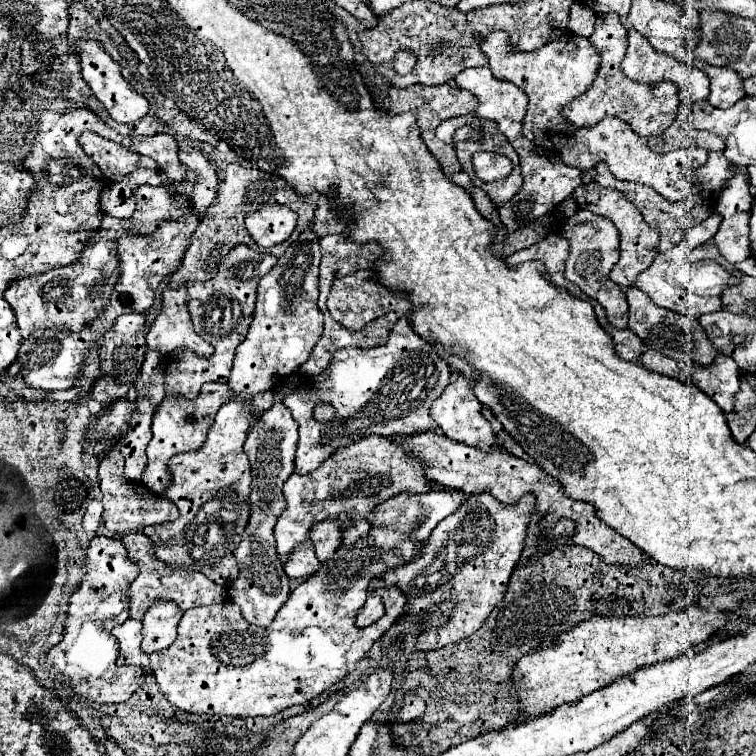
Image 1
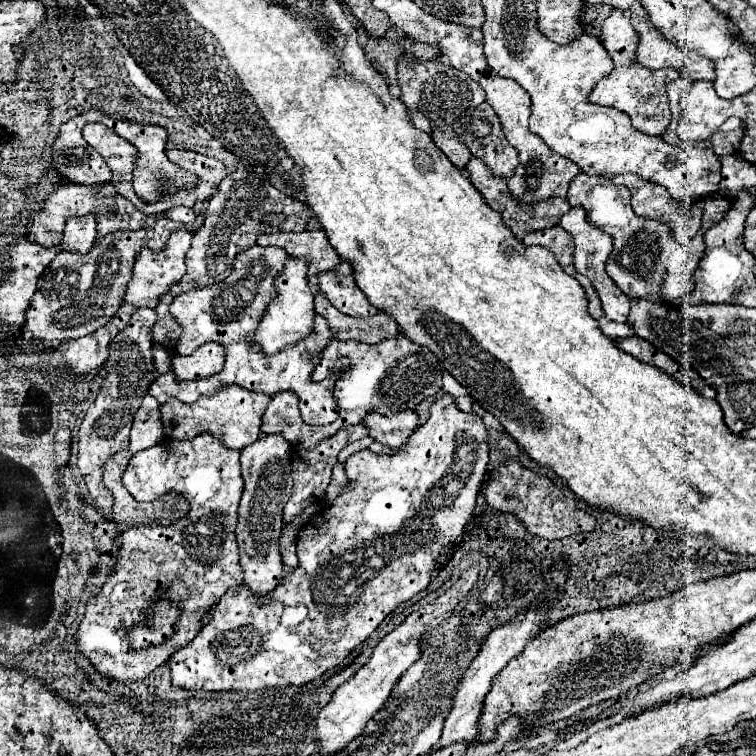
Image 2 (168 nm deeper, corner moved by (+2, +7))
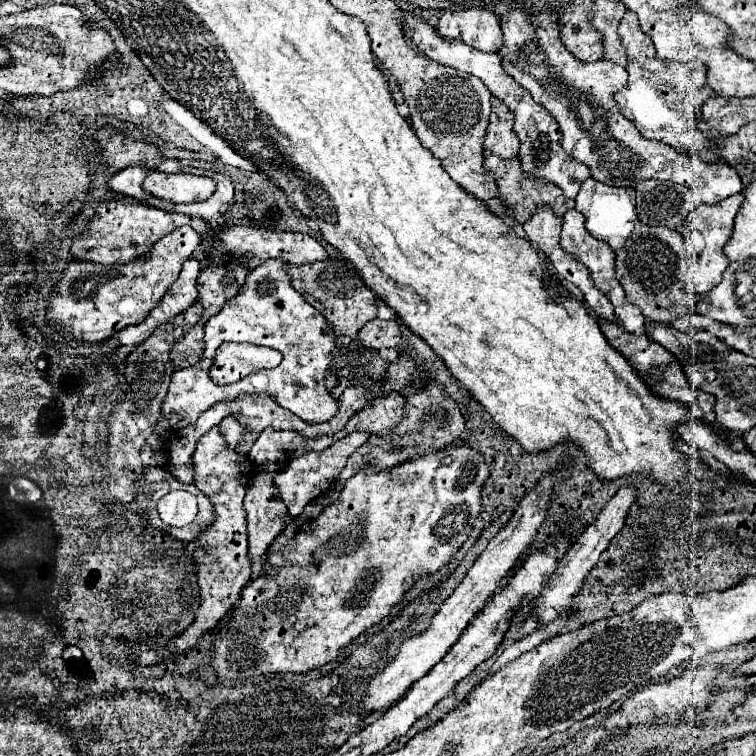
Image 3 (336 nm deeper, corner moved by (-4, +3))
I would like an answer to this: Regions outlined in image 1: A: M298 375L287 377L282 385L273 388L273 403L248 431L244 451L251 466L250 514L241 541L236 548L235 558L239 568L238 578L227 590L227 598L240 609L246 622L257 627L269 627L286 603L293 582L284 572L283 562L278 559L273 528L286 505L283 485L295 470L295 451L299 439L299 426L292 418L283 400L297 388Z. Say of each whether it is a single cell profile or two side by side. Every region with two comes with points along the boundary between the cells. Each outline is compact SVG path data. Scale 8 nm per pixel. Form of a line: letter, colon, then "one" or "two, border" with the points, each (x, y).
A: one

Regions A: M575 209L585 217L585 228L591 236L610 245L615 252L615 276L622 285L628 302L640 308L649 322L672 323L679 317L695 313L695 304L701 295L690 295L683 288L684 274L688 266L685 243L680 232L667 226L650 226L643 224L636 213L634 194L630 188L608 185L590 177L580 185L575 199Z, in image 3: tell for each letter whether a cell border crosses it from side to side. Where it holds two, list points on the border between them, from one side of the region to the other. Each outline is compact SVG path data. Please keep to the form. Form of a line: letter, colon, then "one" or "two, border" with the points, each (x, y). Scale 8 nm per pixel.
A: one

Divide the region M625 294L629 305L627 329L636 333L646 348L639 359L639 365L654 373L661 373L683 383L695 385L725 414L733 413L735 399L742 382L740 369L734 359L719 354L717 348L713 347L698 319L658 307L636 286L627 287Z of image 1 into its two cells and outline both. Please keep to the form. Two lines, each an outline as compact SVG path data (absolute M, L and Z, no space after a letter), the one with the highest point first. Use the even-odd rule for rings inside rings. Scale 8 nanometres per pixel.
M636 286L625 289L627 302L629 305L628 327L643 341L647 350L658 350L663 355L667 355L677 361L685 361L692 364L708 365L717 357L719 351L710 343L708 336L703 331L698 319L692 319L685 315L679 315L674 311L664 310L655 305L644 291Z
M645 350L639 359L639 365L653 371L654 373L661 373L673 379L682 381L686 384L695 385L700 391L704 392L725 414L733 413L735 399L740 392L740 373L739 368L734 359L728 355L718 354L717 357L708 365L692 364L685 361L677 361L663 355L658 350Z

